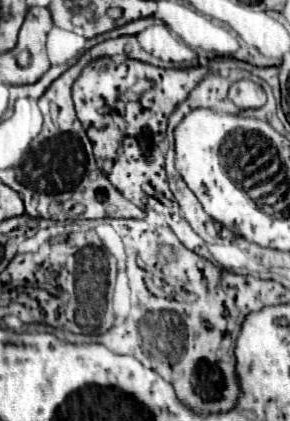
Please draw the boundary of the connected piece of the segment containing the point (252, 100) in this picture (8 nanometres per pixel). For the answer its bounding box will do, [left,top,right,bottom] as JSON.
[230,80,266,108]

